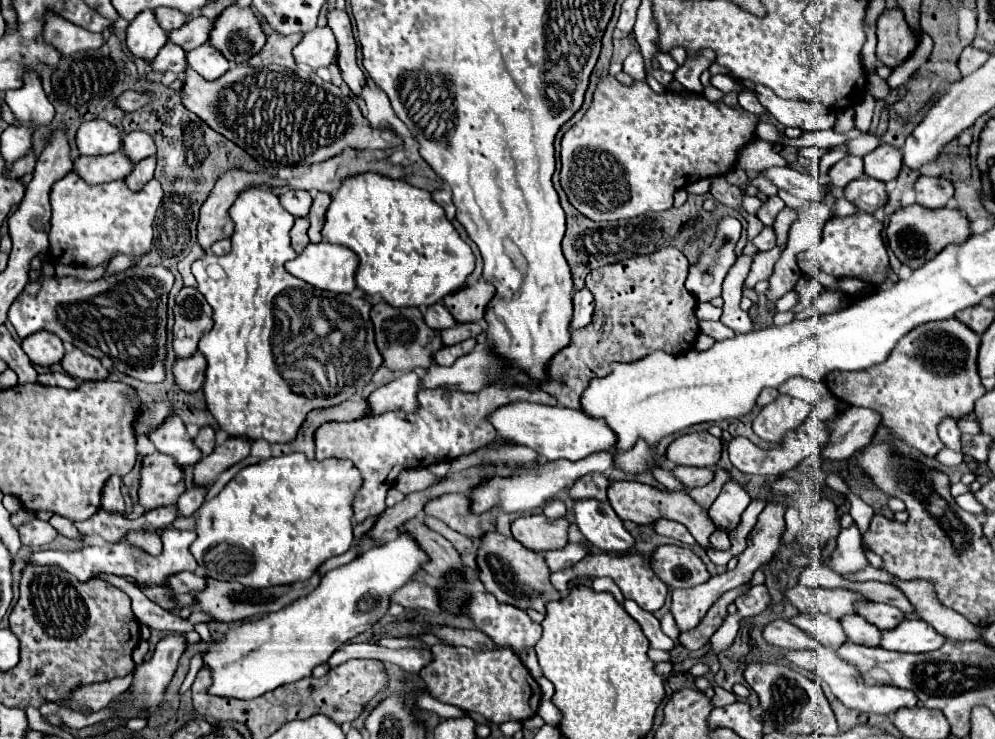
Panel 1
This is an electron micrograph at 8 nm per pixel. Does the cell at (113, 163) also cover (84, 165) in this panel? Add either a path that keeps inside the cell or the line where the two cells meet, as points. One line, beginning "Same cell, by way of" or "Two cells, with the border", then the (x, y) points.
Same cell, by way of (91, 159)

